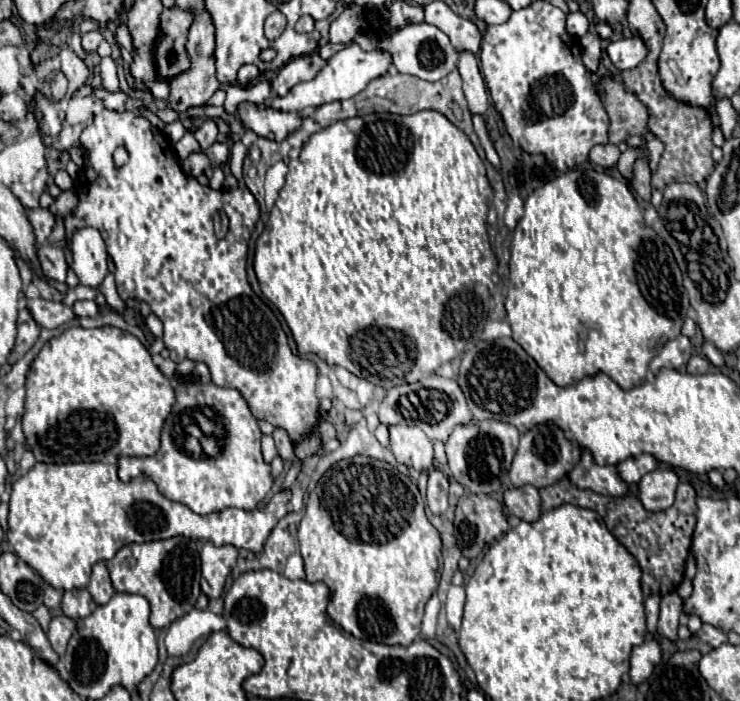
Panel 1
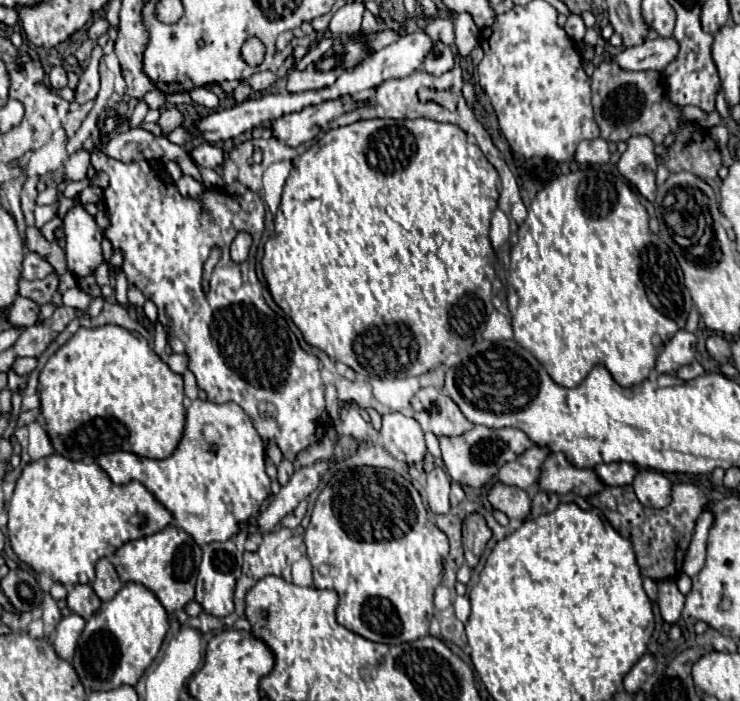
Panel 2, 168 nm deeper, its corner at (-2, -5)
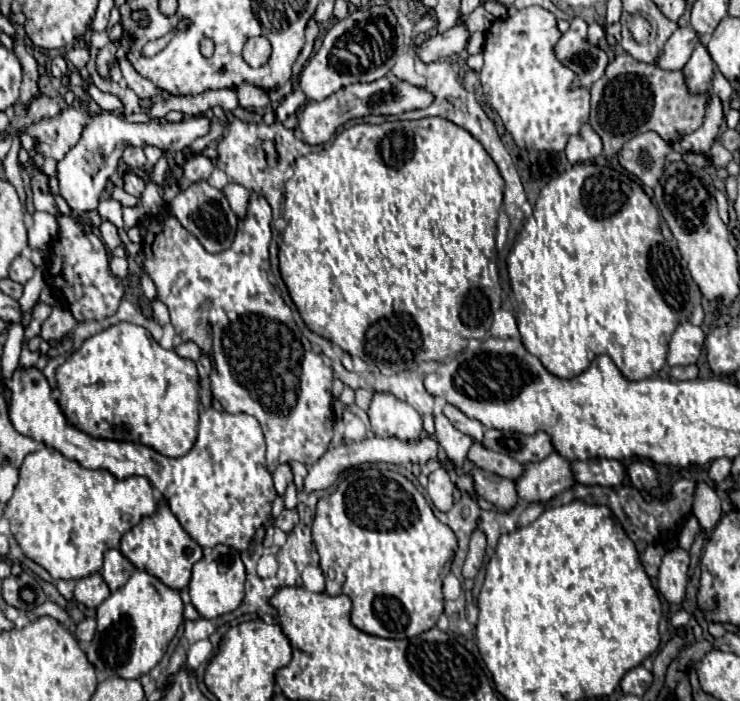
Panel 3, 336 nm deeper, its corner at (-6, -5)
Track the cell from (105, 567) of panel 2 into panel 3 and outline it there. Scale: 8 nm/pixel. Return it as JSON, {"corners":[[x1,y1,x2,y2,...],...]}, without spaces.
{"corners":[[119,550,105,552,105,566,101,570,101,576,107,582,111,592,121,588,129,580,129,576,133,574,133,570,135,570,133,564]]}

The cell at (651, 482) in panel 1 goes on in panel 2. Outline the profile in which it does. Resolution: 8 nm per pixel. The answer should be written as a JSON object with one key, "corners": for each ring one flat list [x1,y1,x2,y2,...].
{"corners":[[641,468,633,480,635,494,641,504,651,504,653,508,663,508,667,504,667,496,671,494,671,482,657,470]]}

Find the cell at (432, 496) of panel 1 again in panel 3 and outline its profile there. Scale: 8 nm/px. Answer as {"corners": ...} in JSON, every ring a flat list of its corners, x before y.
{"corners":[[437,468,435,472,429,474,427,494,433,500,437,510,441,510,441,512,451,510,451,506,453,506,453,490,455,490,455,484,451,482,447,470]]}

